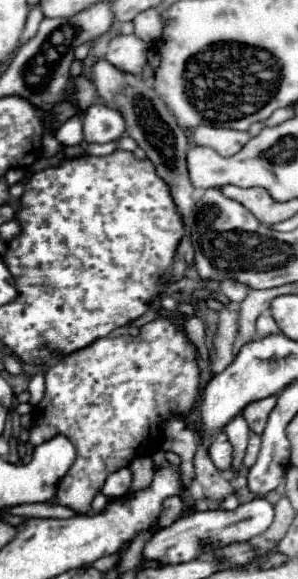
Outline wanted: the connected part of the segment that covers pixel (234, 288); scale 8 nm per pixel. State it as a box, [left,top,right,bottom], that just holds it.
[220,281,248,303]

